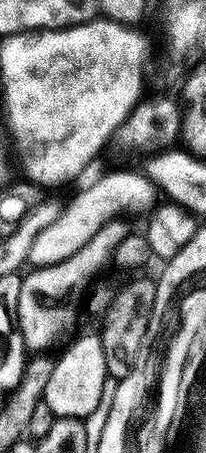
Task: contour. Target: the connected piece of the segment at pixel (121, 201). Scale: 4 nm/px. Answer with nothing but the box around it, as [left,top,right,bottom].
[27,169,158,269]

